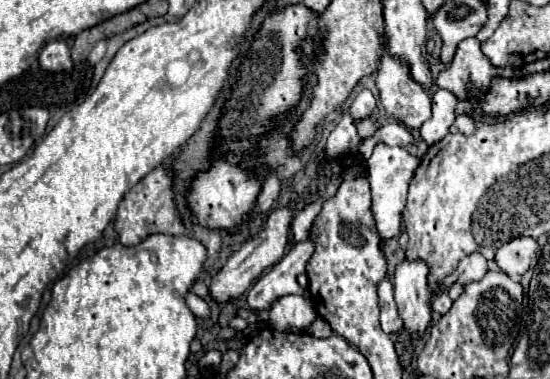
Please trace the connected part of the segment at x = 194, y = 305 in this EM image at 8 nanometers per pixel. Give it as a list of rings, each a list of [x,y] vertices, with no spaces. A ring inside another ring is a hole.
[[[187,292],[187,294],[185,294],[185,302],[187,302],[189,310],[191,310],[197,318],[209,318],[209,304],[207,304],[203,298],[199,298],[195,292]]]

